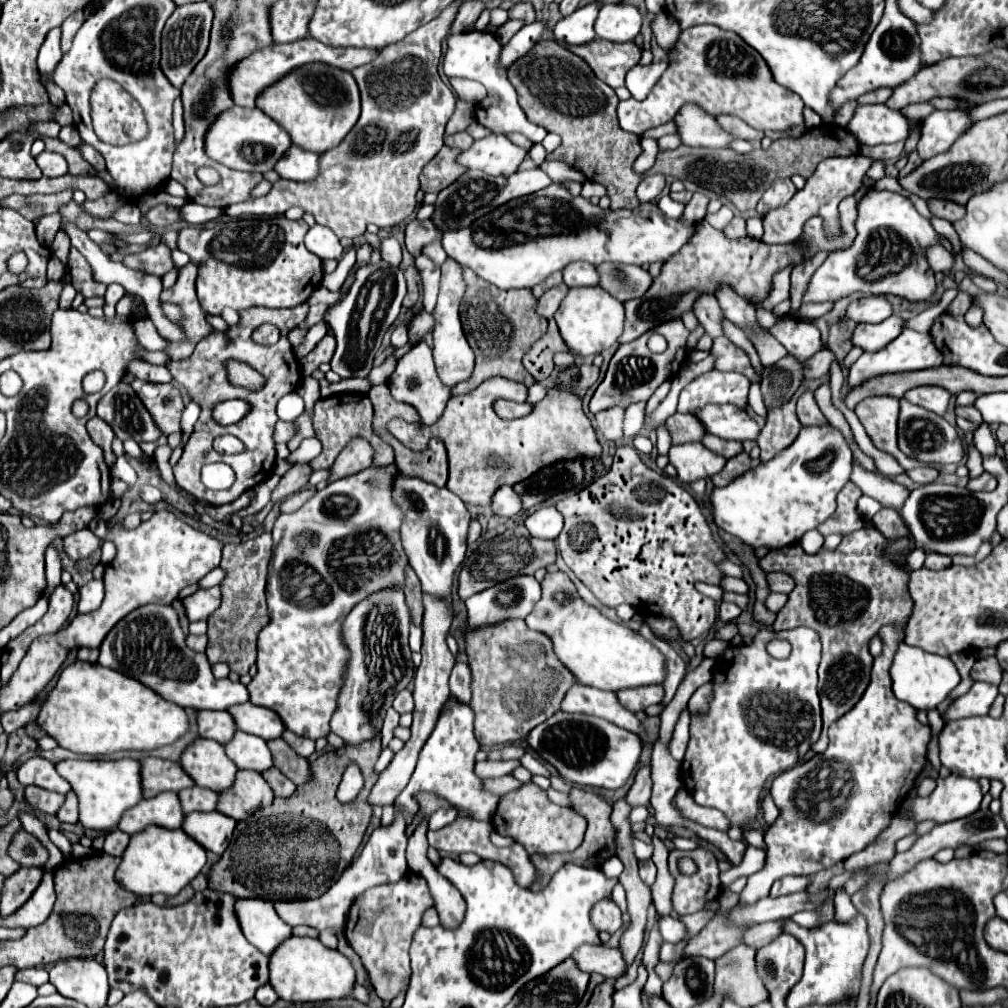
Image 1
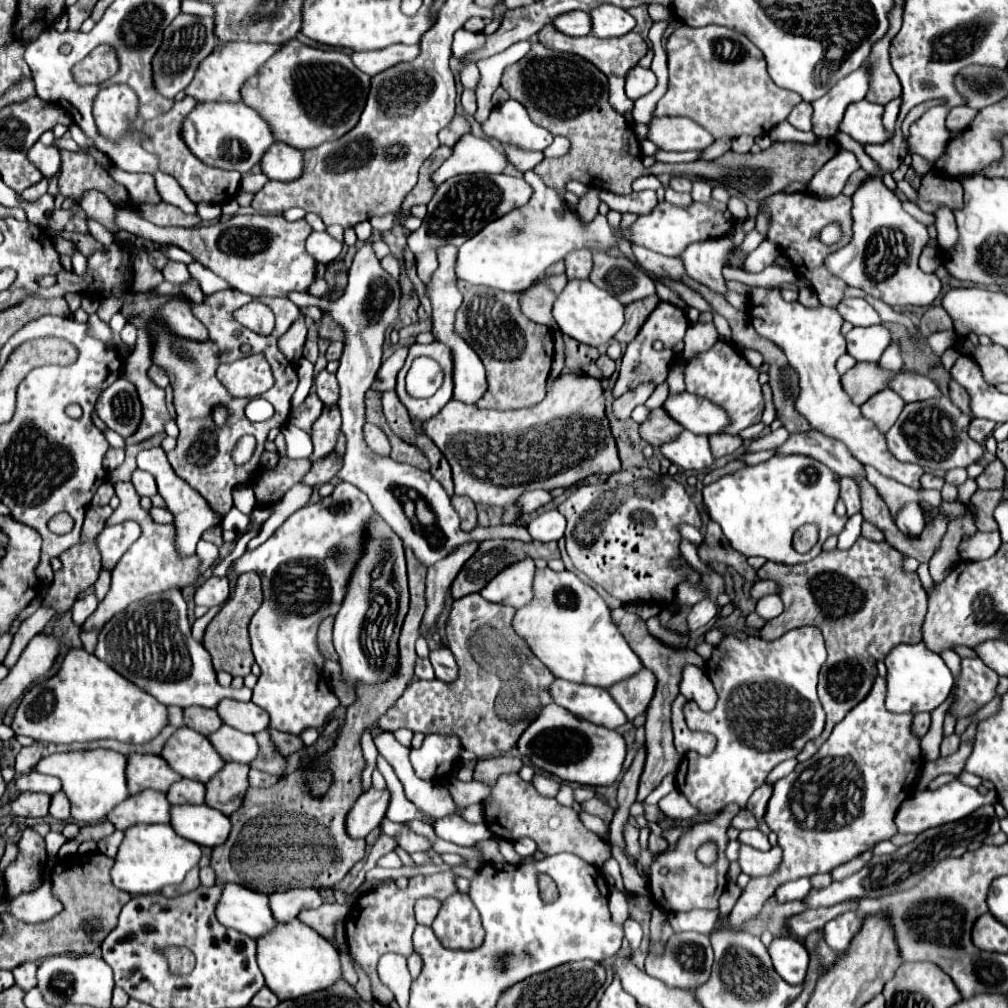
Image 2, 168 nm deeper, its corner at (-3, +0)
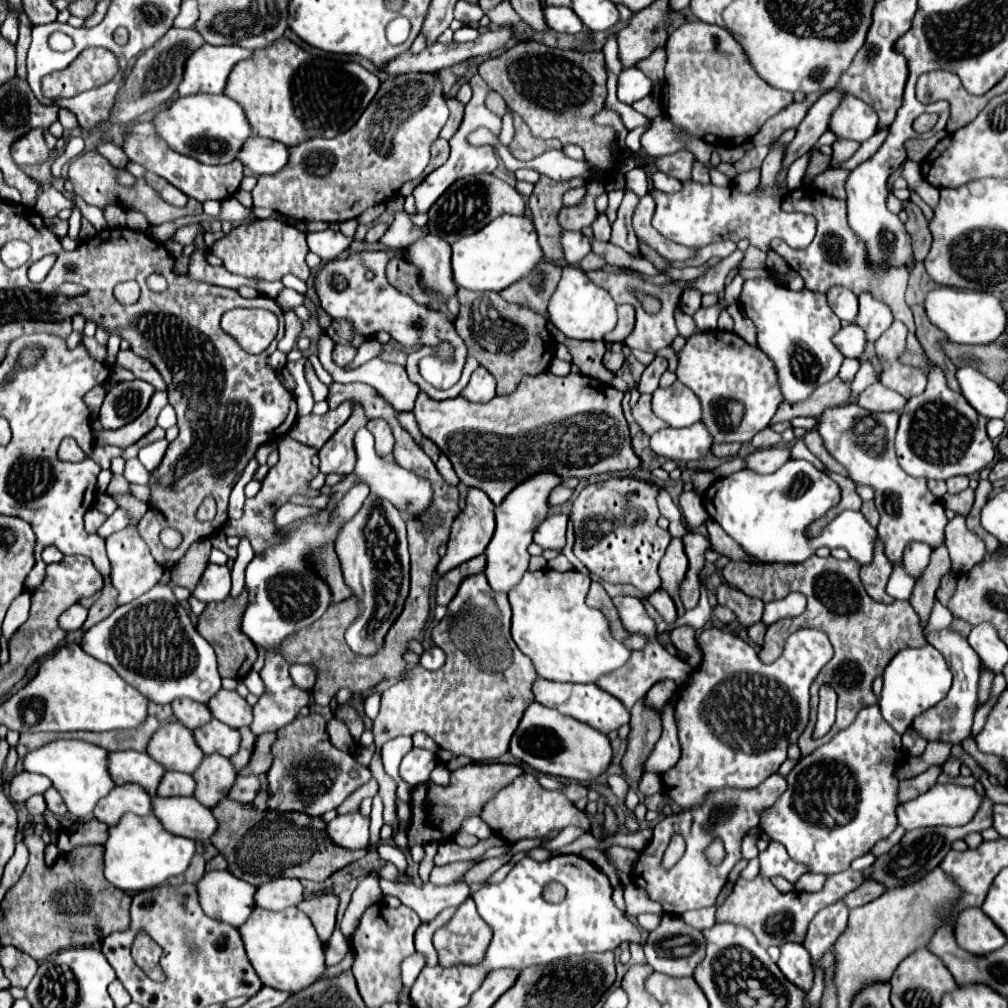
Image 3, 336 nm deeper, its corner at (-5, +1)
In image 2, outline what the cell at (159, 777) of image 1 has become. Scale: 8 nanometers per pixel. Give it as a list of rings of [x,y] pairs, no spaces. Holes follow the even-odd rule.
[[[133,753],[127,757],[127,785],[131,795],[145,789],[167,791],[175,781],[181,781],[181,775],[175,773],[163,757]]]

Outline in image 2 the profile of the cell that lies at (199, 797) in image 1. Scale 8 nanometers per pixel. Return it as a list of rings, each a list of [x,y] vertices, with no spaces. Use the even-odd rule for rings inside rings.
[[[181,779],[171,785],[171,789],[167,791],[167,799],[173,801],[173,805],[201,805],[205,803],[205,785],[199,781]]]

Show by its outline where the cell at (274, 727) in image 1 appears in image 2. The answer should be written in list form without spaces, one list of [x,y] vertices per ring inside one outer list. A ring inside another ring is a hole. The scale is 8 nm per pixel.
[[[223,699],[217,705],[217,713],[221,715],[225,725],[231,725],[245,733],[255,735],[259,731],[269,729],[269,715],[251,701],[241,703],[241,701],[233,701],[233,699]]]

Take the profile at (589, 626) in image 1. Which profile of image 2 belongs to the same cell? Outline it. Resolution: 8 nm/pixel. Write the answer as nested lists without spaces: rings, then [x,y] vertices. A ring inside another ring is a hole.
[[[549,567],[537,569],[533,589],[533,601],[517,611],[513,627],[559,679],[609,689],[643,669],[641,659],[611,621],[605,601],[593,587],[579,581],[575,573],[557,573]]]

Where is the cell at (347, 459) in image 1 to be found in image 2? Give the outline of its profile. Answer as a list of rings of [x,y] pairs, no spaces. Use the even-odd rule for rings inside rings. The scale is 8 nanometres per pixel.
[[[365,423],[363,435],[365,435],[365,443],[369,445],[369,449],[373,449],[373,453],[379,453],[379,455],[383,455],[383,457],[389,455],[389,451],[391,451],[389,441],[387,441],[385,433],[383,433],[379,427],[375,427],[375,425],[371,425],[371,423]]]

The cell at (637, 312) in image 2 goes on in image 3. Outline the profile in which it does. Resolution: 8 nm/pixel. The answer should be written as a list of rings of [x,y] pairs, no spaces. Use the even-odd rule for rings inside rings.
[[[629,304],[617,306],[617,326],[605,336],[605,342],[625,340],[625,336],[631,332],[633,324],[635,324],[635,312],[633,312],[633,306],[629,306]]]

